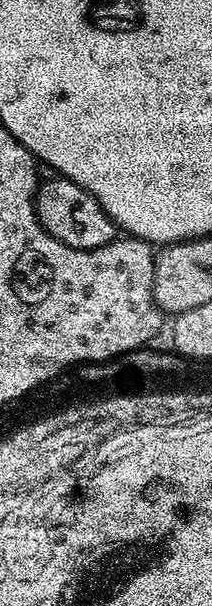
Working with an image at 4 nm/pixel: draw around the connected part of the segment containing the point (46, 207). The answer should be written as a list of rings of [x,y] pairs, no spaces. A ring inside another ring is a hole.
[[[57,175],[54,181],[40,182],[37,190],[37,222],[59,243],[67,243],[67,247],[76,249],[98,249],[107,243],[118,240],[117,225],[109,218],[107,211],[83,187],[71,183],[66,177]]]

